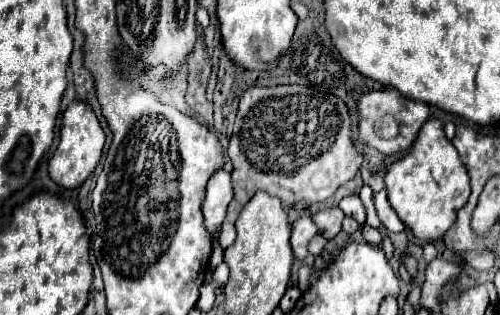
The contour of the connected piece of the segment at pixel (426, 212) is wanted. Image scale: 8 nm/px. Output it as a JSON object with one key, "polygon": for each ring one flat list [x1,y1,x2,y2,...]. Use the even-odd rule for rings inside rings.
{"polygon":[[430,119,420,129,412,149,398,157,384,175,388,201,402,223,420,241,438,241,456,221,458,209,470,197,470,179,458,151,446,139,442,121]]}

